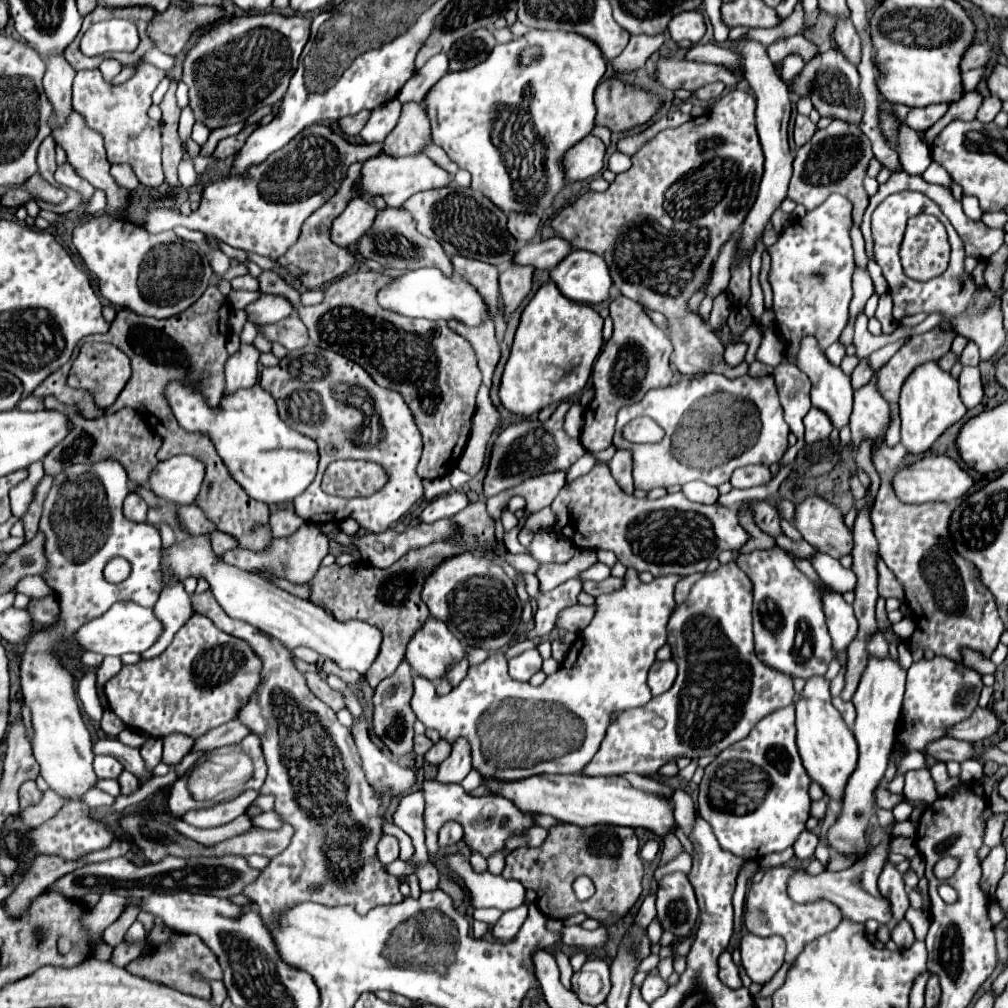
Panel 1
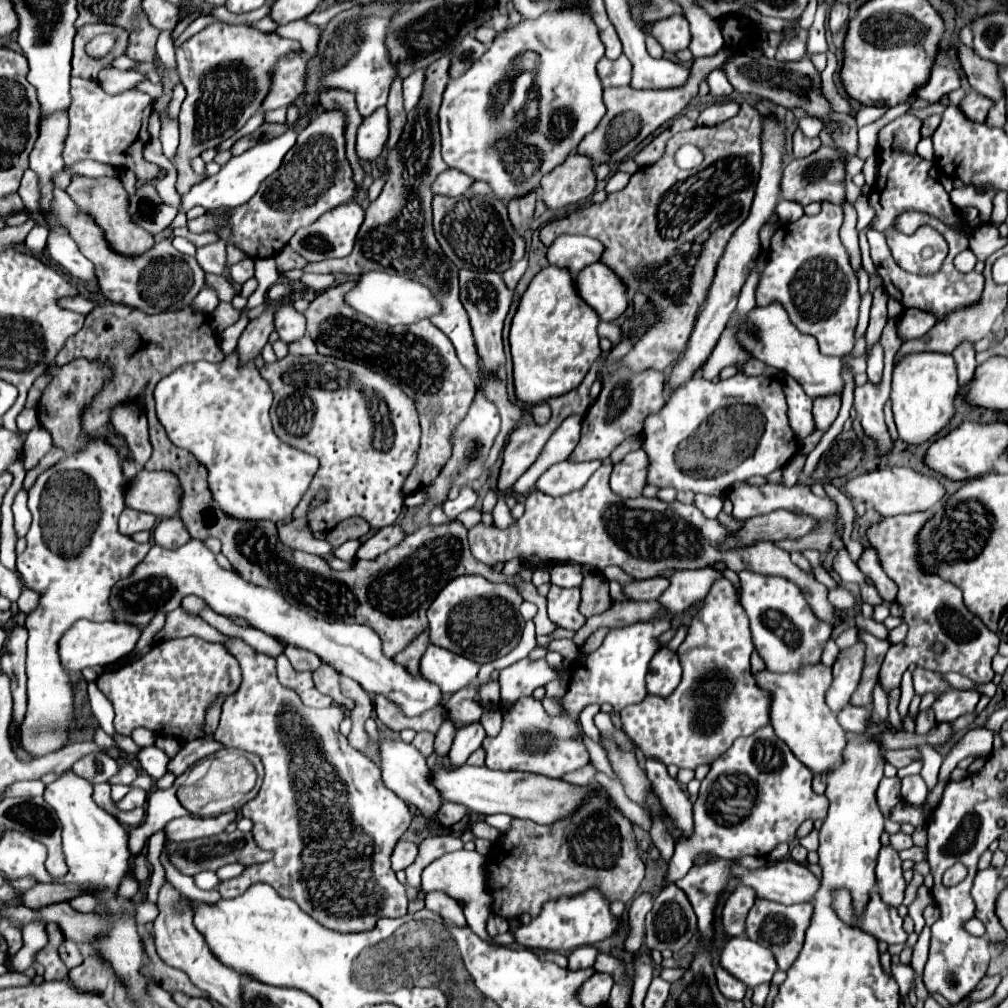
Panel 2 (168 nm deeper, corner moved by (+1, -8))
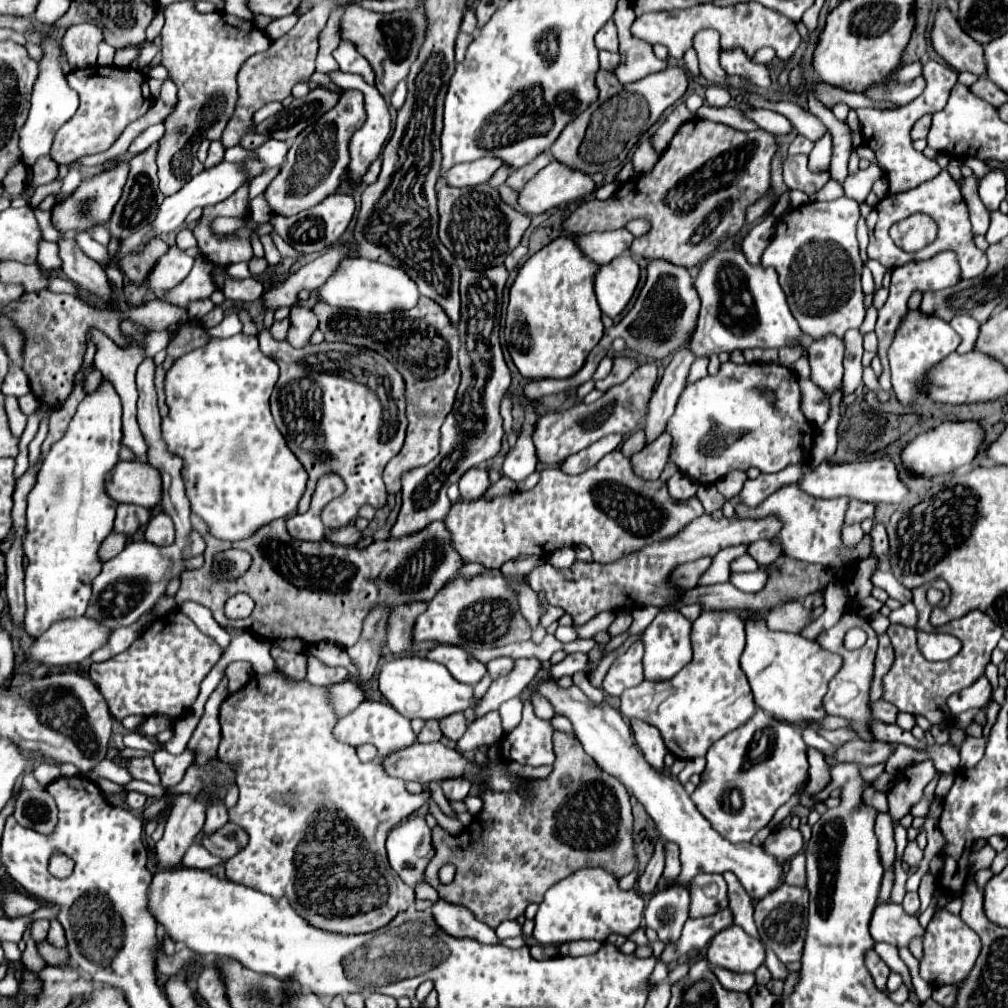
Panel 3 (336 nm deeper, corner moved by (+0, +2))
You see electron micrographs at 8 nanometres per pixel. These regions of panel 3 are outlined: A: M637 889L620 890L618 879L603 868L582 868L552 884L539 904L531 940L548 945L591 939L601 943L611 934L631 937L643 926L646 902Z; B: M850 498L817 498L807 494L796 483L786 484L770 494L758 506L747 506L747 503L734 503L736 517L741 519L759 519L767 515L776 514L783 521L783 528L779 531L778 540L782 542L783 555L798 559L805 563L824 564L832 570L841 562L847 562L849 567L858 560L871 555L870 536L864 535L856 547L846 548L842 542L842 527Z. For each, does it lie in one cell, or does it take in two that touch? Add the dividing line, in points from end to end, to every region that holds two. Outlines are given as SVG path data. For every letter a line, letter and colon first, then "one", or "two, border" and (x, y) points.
A: one
B: one

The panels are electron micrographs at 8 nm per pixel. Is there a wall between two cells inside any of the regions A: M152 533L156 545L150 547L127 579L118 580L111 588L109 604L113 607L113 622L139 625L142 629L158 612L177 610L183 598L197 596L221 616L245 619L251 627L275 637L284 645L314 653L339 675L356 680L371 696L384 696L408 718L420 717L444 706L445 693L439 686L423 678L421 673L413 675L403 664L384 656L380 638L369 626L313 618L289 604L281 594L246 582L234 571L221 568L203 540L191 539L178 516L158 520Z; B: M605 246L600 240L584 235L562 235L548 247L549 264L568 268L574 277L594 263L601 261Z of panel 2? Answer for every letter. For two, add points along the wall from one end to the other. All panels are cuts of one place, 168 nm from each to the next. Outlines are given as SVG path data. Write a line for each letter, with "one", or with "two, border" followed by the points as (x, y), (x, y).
A: two, border (190, 539), (173, 549), (159, 544), (156, 545)
B: one

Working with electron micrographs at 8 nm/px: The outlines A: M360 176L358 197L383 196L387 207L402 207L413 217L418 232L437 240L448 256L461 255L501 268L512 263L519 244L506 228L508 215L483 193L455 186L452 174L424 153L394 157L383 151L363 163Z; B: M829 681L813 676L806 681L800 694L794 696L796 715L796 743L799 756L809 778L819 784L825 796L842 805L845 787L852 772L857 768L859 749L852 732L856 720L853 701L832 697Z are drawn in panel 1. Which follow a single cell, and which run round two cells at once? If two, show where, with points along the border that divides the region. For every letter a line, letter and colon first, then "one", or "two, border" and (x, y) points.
A: two, border (452, 184), (416, 191), (402, 206)
B: two, border (832, 697), (832, 705), (840, 714), (844, 723), (851, 729)

